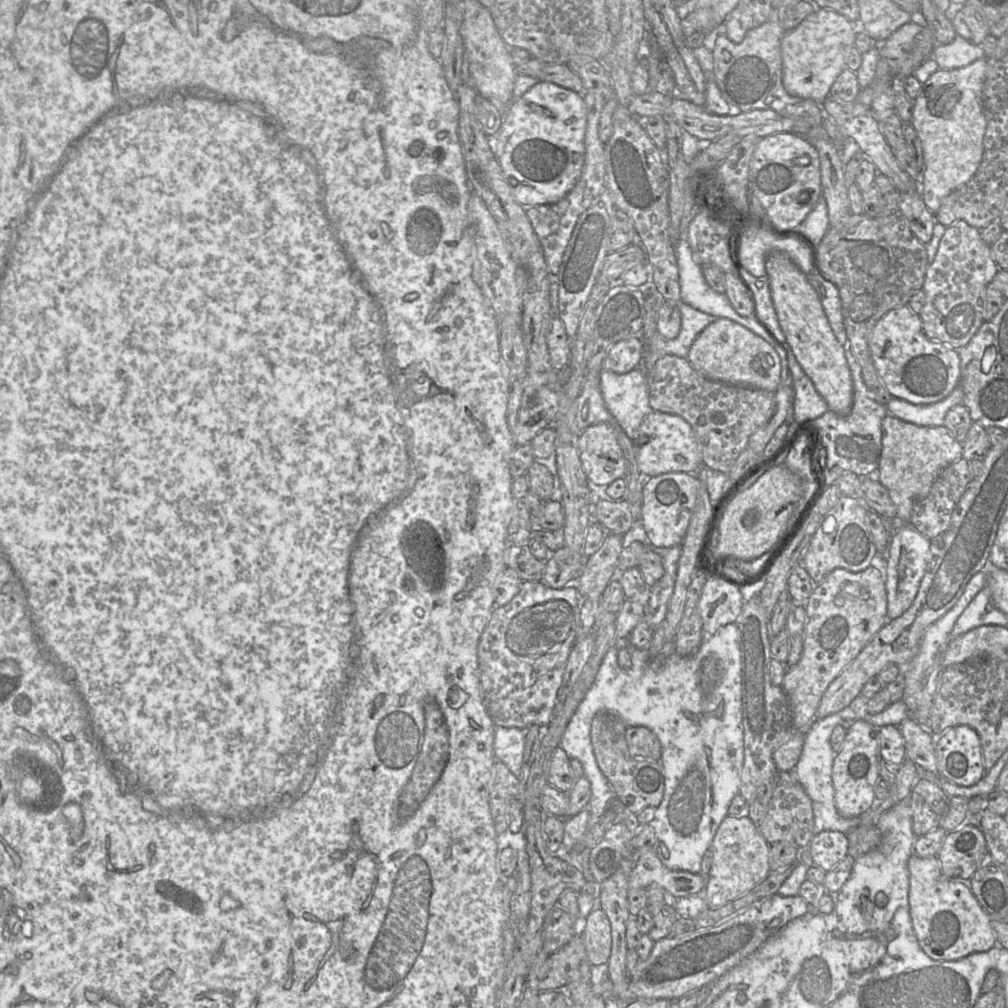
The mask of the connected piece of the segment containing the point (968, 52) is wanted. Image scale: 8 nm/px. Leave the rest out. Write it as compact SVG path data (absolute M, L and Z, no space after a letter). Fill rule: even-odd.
M957 35L951 43L937 45L931 58L938 63L939 69L952 70L966 67L979 59L986 58L986 55L980 46Z

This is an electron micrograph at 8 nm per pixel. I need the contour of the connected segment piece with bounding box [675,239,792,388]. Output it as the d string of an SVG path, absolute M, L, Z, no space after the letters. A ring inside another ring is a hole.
M679 239L679 241L675 243L675 254L676 254L676 260L679 269L681 301L707 314L720 318L727 318L732 321L735 321L741 324L742 326L746 327L747 329L751 330L756 335L763 338L764 340L766 340L775 349L775 351L777 352L780 358L780 362L781 362L780 386L791 388L792 373L788 366L787 353L784 347L777 341L775 337L770 335L770 333L761 324L751 319L750 317L739 315L732 307L725 293L724 294L717 293L710 288L710 286L707 284L704 278L702 267L698 265L693 259L692 252L688 243L688 239Z

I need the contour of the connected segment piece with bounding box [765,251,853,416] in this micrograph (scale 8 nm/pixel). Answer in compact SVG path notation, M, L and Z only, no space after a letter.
M771 252L766 258L765 267L779 324L797 361L813 382L817 392L826 401L829 410L840 416L848 415L853 404L853 381L850 368L846 360L843 345L836 339L816 291L809 283L806 274L791 261L785 252Z

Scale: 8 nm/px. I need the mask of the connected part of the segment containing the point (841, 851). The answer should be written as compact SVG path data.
M822 831L813 835L808 848L813 866L828 872L849 854L848 834L840 831Z

